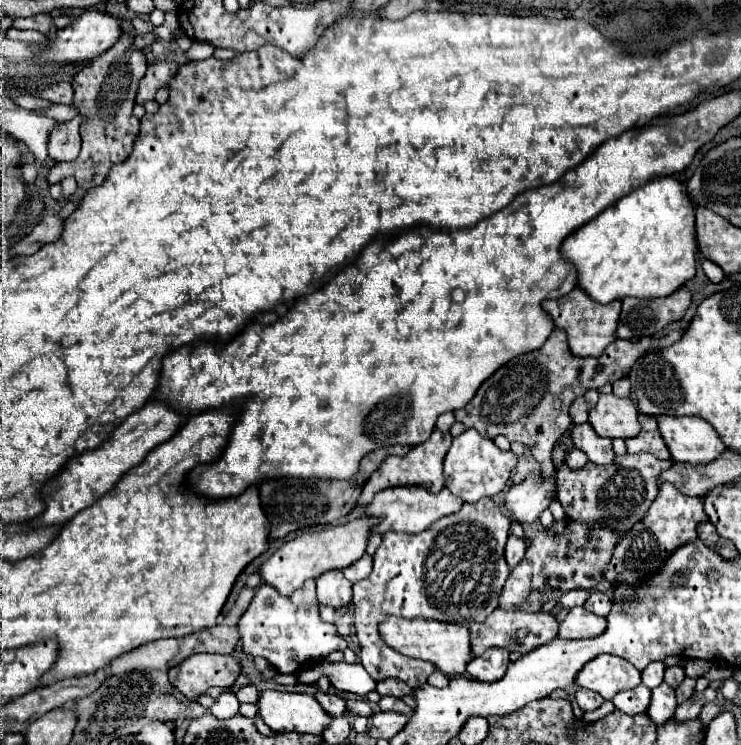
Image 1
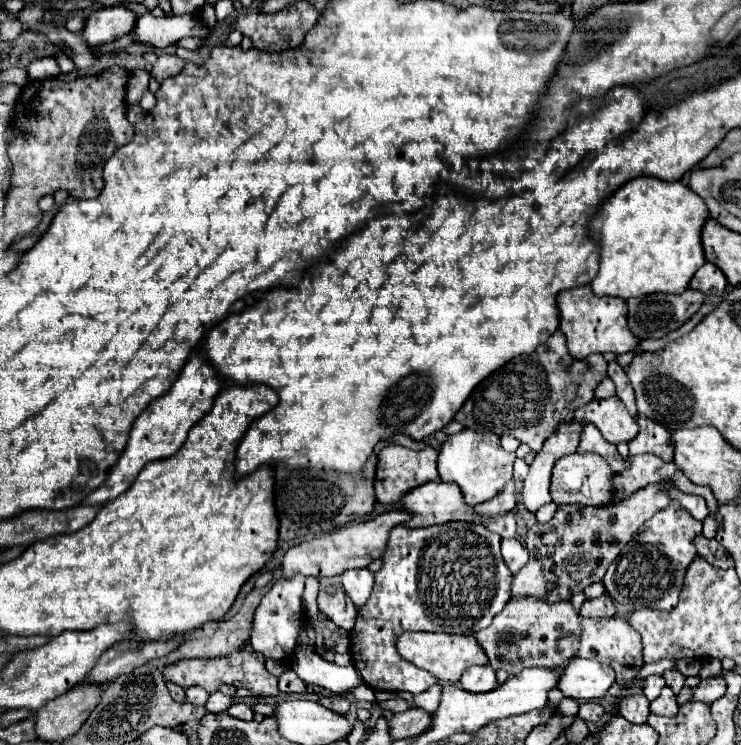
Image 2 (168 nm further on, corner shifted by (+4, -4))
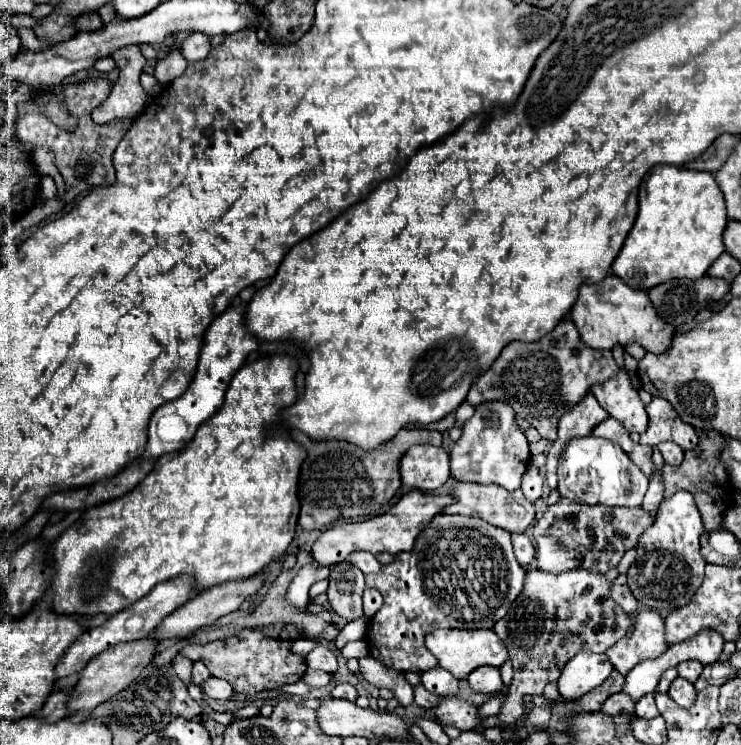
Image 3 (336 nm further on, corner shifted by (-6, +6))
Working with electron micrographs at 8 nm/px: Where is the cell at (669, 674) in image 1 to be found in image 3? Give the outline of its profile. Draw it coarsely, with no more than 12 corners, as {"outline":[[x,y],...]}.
{"outline":[[695,660],[677,666],[679,676],[695,682],[703,664]]}

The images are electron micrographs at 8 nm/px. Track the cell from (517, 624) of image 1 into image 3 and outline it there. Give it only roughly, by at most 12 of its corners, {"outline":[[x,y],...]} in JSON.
{"outline":[[527,572],[493,626],[515,672],[503,722],[583,650],[631,628],[611,582]]}

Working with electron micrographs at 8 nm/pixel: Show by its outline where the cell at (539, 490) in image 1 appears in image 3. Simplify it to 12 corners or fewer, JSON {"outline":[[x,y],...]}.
{"outline":[[591,392],[561,416],[547,452],[545,480],[557,488],[557,460],[567,442],[589,436],[609,414]]}

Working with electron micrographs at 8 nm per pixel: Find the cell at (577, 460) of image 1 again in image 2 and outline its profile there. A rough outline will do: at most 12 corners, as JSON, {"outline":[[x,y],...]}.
{"outline":[[593,452],[567,454],[551,476],[557,506],[607,506],[613,472]]}

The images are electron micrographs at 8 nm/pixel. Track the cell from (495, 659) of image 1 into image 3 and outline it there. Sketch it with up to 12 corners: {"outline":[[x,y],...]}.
{"outline":[[479,666],[467,682],[475,692],[495,694],[503,688],[495,666]]}

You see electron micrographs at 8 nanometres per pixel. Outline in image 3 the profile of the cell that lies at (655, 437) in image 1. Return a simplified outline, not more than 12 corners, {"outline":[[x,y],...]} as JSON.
{"outline":[[663,398],[647,404],[649,428],[641,444],[671,440],[683,450],[699,436]]}

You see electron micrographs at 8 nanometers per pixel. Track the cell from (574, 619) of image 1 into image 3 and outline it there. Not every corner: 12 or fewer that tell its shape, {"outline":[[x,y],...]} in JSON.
{"outline":[[653,610],[633,618],[633,632],[607,648],[623,676],[659,658],[663,618]]}

